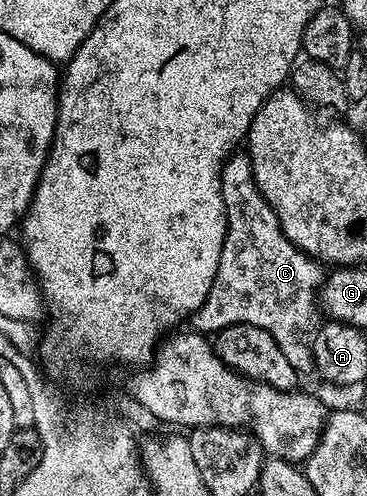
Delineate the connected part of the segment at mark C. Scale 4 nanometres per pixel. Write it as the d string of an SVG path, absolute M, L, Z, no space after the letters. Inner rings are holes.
M233 155L229 157L224 163L224 170L220 173L220 182L222 183L222 199L224 200L224 210L226 211L226 219L228 220L228 230L226 231L226 239L222 247L222 259L218 263L218 275L210 287L210 295L206 299L206 303L202 303L202 307L196 313L192 314L190 318L191 324L196 324L193 325L195 332L205 335L215 335L221 329L225 329L231 325L253 325L254 327L258 327L262 331L269 333L274 339L274 343L278 343L282 355L286 355L286 359L290 359L290 367L294 367L297 374L304 375L307 369L311 370L313 368L312 344L316 339L318 326L322 321L322 313L318 308L318 294L321 285L324 284L325 270L322 268L321 262L317 261L316 258L303 253L301 249L294 247L294 243L290 243L290 239L286 239L286 235L278 223L278 215L274 215L274 211L268 206L266 199L258 191L256 180L252 177L252 163L248 160L247 156L240 155L239 157L239 155Z

